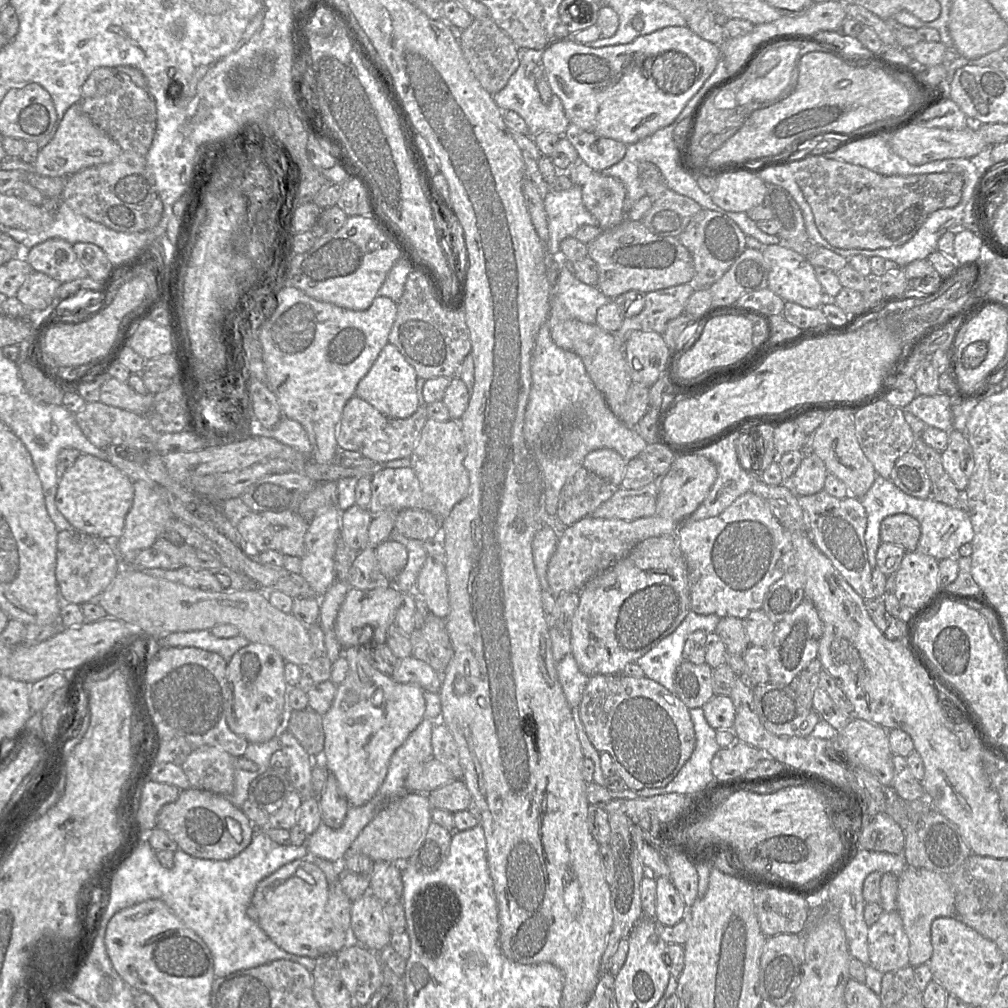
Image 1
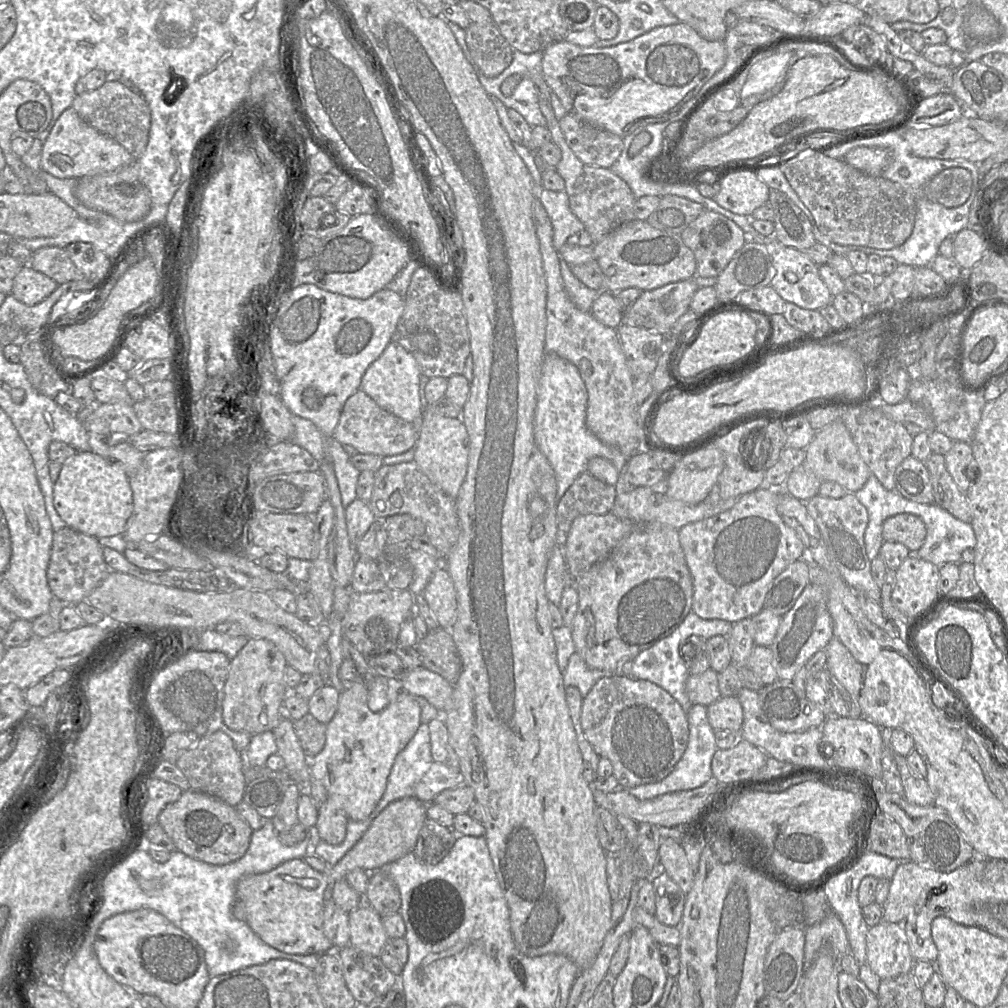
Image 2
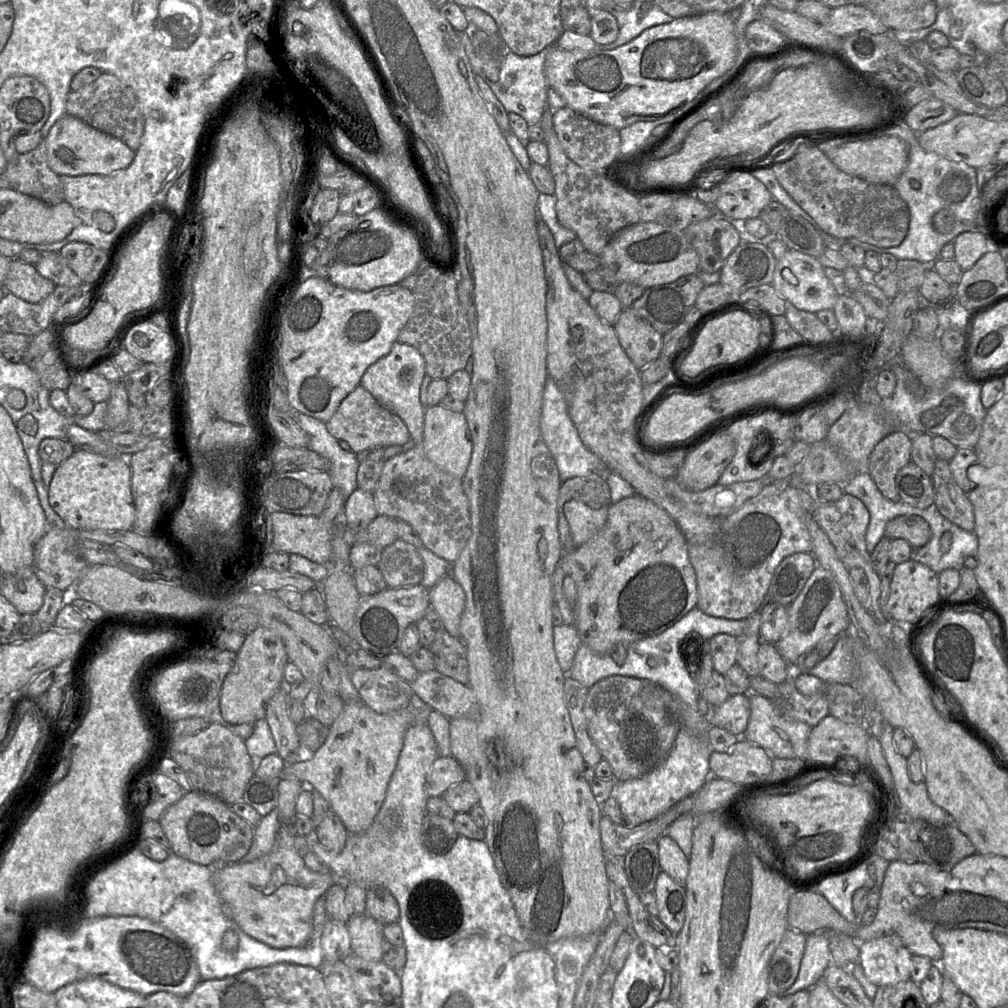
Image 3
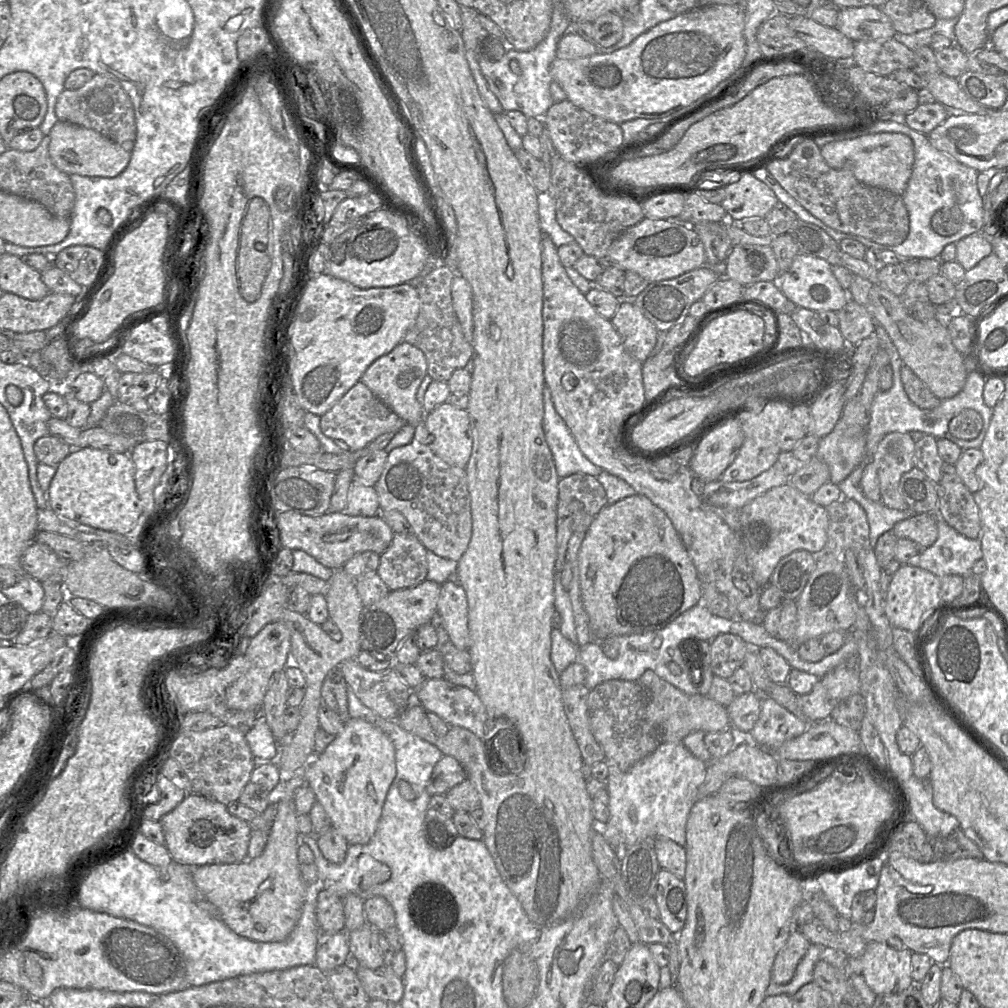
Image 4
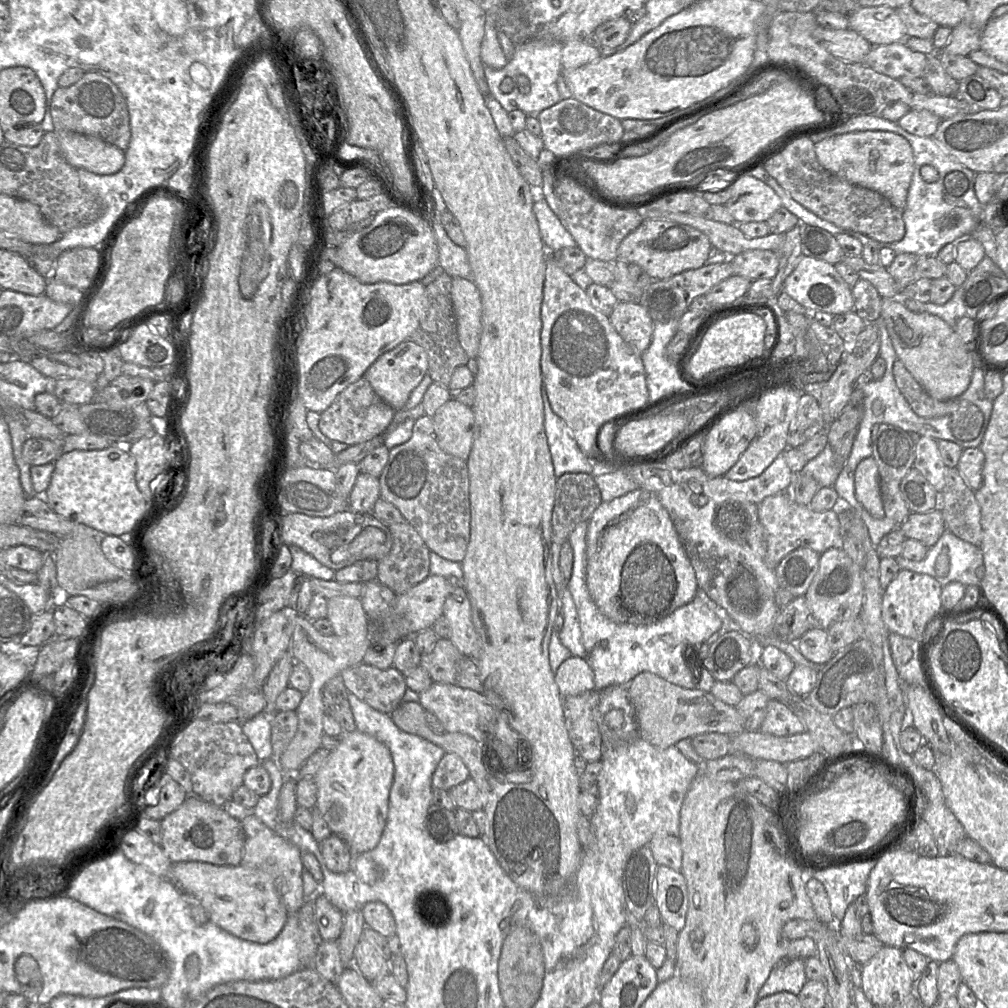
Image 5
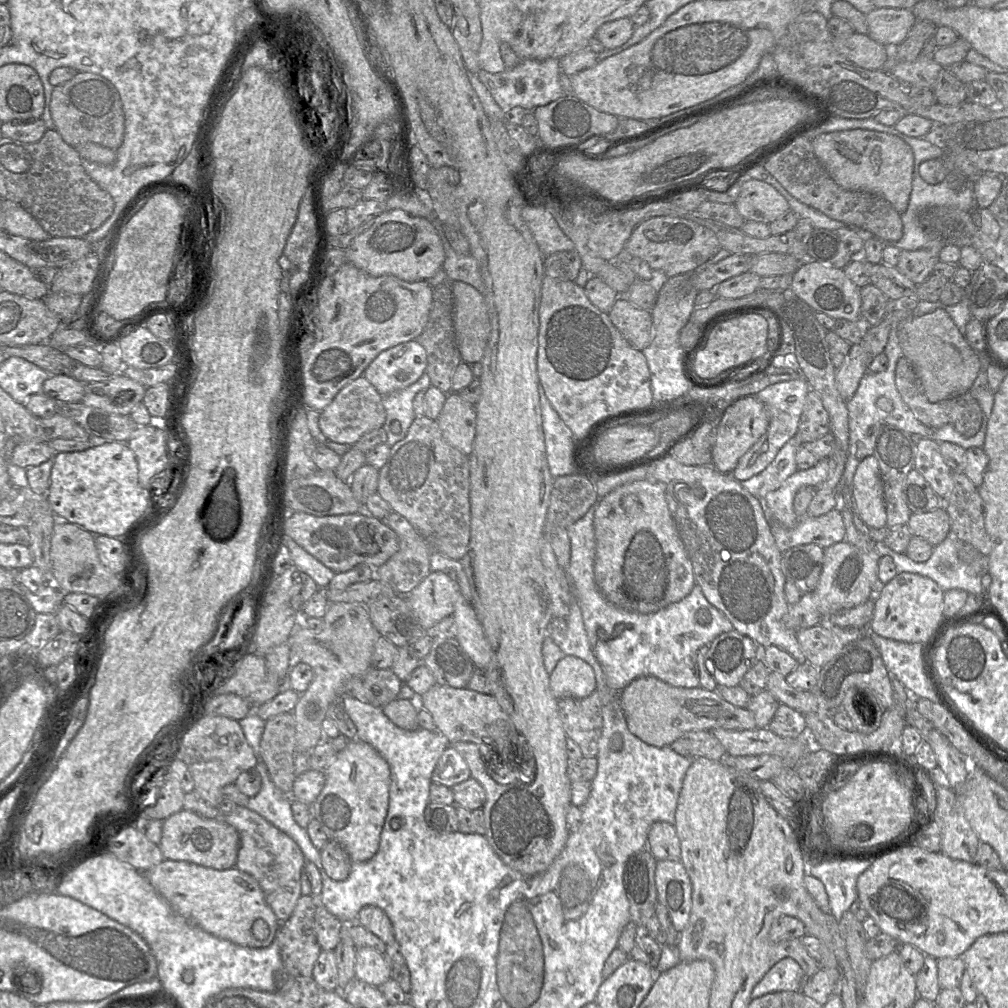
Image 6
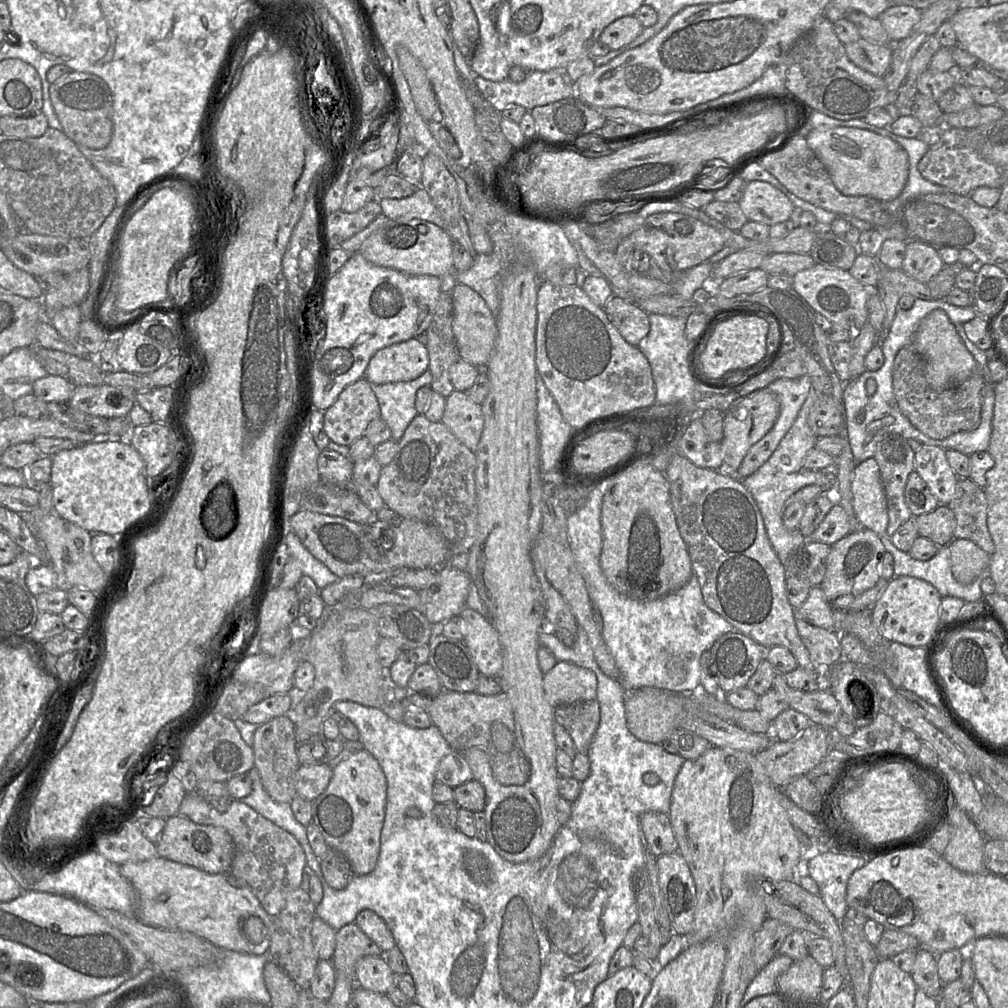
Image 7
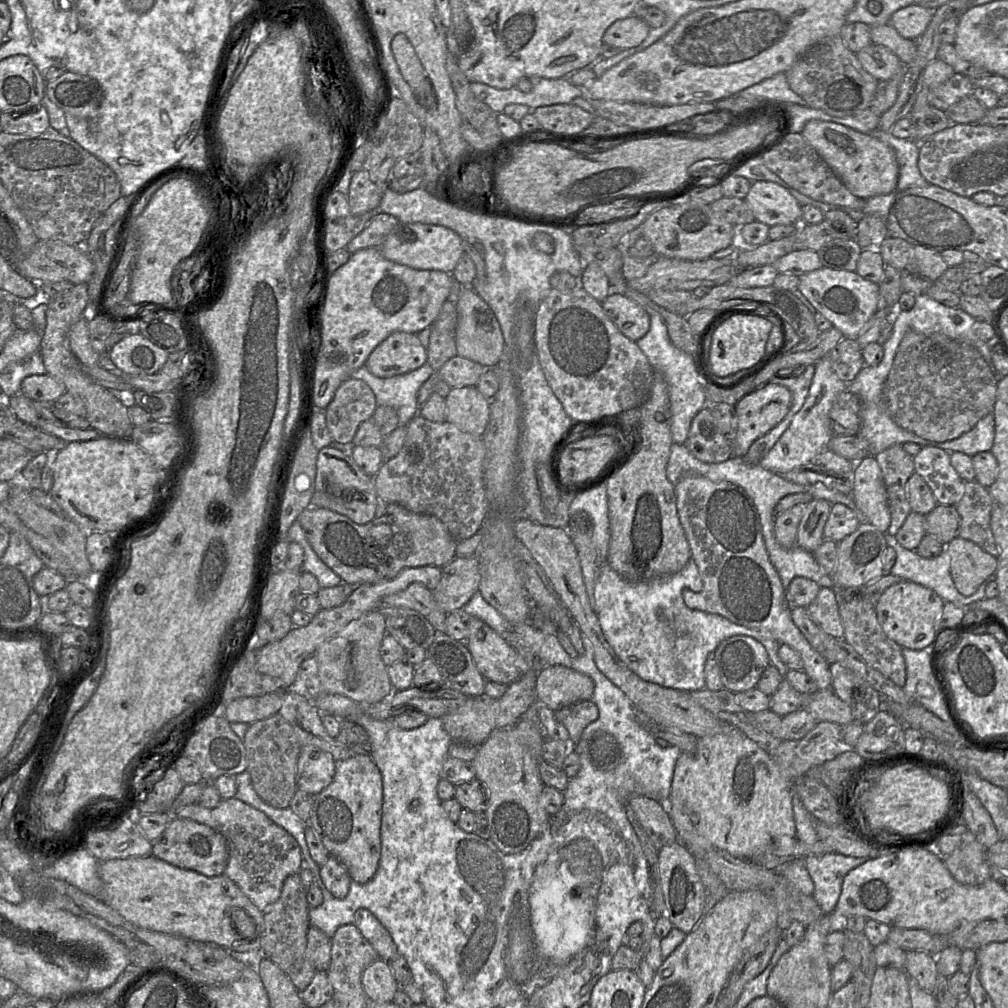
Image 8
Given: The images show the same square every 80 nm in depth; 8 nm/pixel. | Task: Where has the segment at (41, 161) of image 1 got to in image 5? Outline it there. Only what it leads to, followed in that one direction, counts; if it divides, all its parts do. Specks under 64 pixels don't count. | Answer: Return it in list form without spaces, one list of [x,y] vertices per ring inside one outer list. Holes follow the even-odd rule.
[[[54,131],[62,157],[74,168],[99,175],[118,172],[125,163],[124,151],[106,141],[72,131]]]

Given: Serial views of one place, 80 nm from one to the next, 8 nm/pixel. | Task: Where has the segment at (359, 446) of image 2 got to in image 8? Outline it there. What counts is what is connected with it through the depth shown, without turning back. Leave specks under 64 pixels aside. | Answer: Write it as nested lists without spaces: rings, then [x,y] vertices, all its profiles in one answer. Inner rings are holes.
[[[351,377],[343,381],[325,409],[333,441],[352,444],[359,425],[373,416],[377,406],[372,389],[364,381]]]

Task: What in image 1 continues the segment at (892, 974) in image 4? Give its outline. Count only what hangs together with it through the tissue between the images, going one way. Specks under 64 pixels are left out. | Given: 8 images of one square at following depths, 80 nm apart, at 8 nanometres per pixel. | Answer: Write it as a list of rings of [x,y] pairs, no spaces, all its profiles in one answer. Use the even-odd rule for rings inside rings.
[[[883,911],[876,923],[868,930],[870,965],[885,974],[909,965],[909,939],[897,911]]]

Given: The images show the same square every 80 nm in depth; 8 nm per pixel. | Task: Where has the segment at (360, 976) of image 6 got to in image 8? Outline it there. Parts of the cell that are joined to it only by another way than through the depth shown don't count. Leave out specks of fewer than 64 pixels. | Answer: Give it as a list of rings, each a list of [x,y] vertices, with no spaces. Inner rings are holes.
[[[380,958],[364,969],[361,981],[368,999],[378,1003],[393,1002],[394,995],[399,989],[390,963]]]

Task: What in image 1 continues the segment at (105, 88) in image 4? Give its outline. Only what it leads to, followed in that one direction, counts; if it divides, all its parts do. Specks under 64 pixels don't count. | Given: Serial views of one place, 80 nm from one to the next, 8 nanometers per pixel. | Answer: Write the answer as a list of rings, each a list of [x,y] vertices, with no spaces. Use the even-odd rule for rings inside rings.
[[[133,66],[115,68],[114,86],[105,95],[81,100],[81,108],[92,122],[114,141],[123,151],[131,151],[145,156],[152,144],[156,126],[155,102],[148,91],[144,74]]]

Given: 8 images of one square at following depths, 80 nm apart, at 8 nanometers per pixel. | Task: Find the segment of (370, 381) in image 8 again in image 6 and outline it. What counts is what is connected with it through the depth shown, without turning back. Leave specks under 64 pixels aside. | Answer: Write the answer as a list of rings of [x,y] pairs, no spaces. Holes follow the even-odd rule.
[[[426,372],[410,386],[382,397],[382,404],[386,413],[383,429],[387,434],[386,443],[393,446],[404,439],[415,414],[413,400],[415,395],[426,390],[431,385],[430,378]]]

